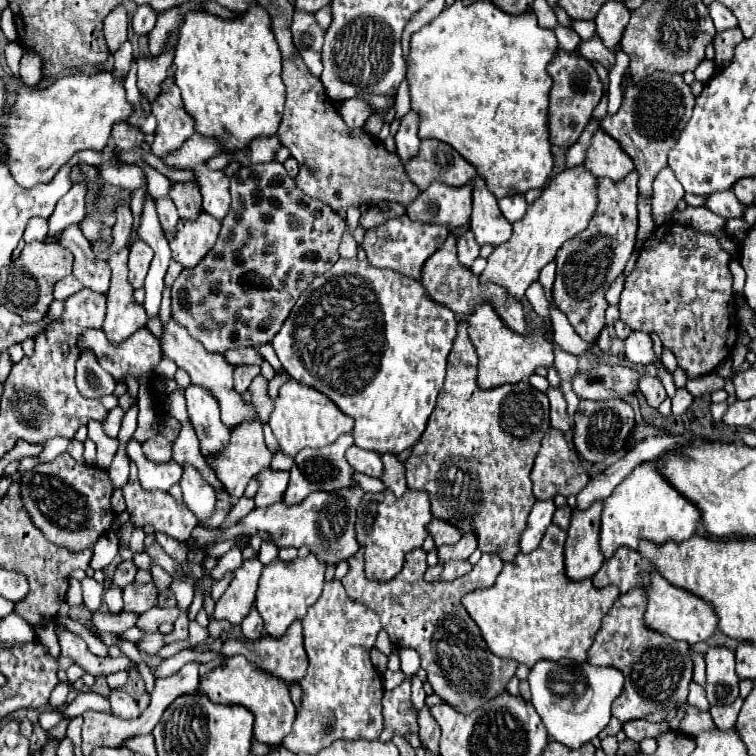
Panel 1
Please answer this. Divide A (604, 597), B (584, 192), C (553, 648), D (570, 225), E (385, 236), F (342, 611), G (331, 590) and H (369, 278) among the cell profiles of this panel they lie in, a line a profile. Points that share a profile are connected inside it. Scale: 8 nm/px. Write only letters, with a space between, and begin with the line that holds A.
A C
B D
E
F G
H

